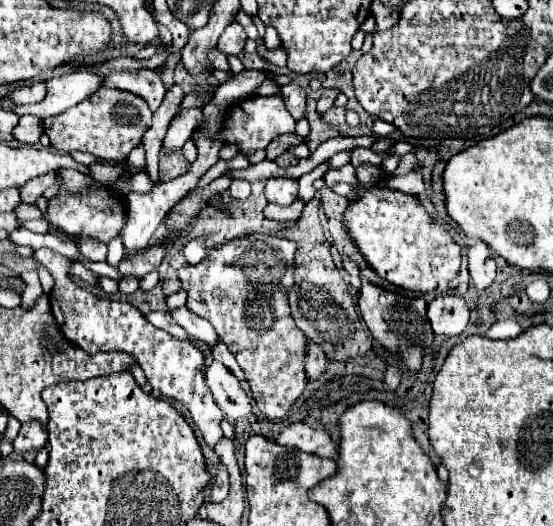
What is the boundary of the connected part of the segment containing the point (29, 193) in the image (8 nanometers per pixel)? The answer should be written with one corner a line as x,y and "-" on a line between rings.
48,172
36,180
30,180
28,184
24,184
24,188
20,188
20,198
24,204
34,204
48,186
52,186
56,182
56,172

